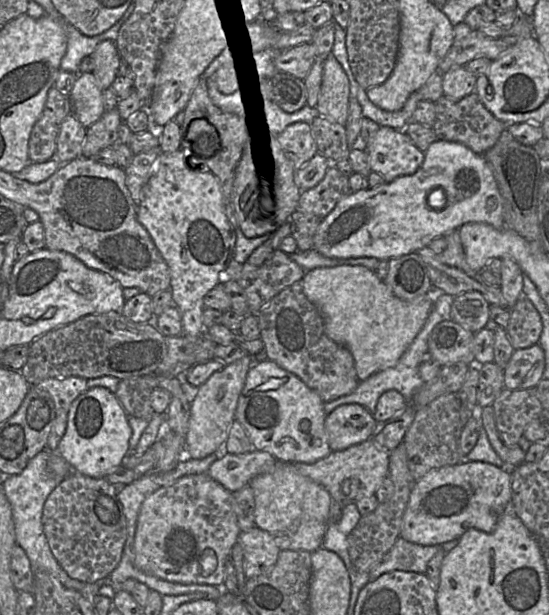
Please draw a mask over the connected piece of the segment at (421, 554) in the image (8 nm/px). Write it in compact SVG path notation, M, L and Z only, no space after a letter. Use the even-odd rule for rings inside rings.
M399 537L382 562L369 572L369 582L391 571L425 574L428 562L441 549L441 545L418 545Z

